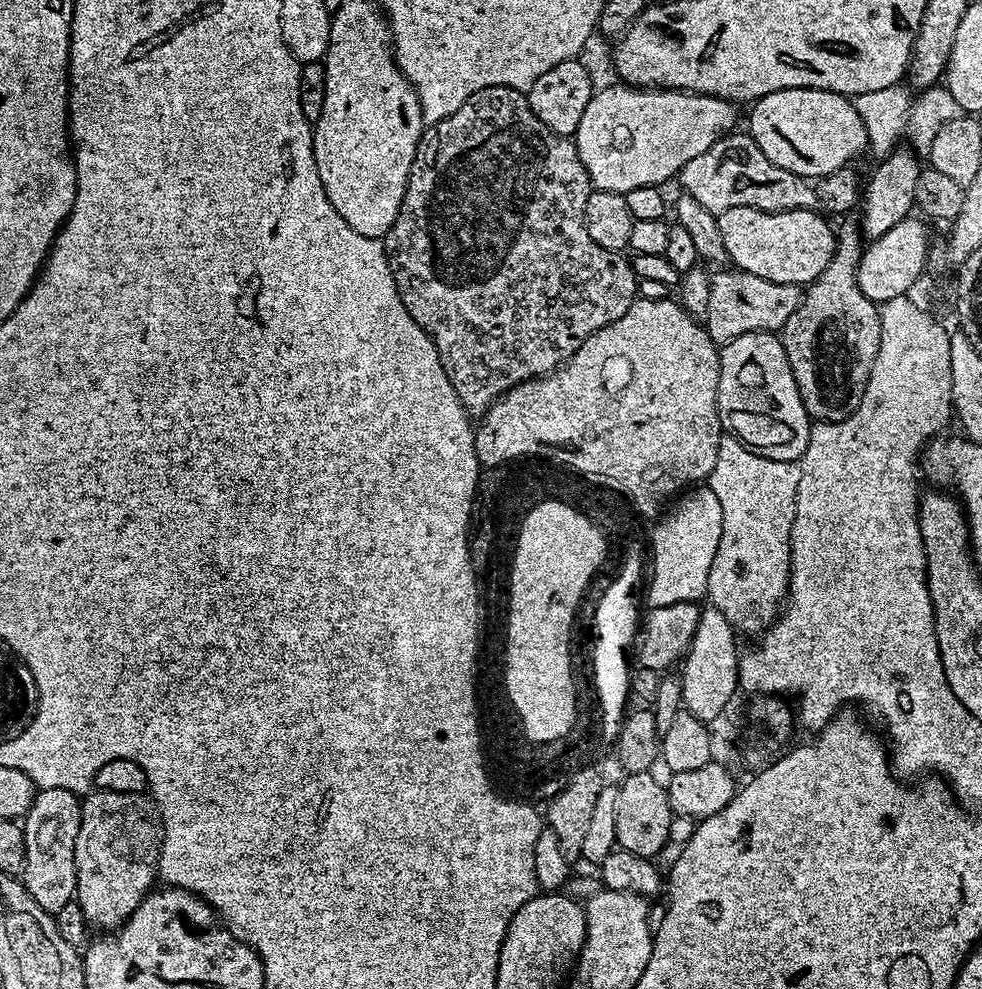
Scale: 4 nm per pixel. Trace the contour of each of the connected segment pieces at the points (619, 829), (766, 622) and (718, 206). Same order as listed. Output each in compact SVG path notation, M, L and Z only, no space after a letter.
M651 771L629 772L623 778L624 781L616 788L616 801L614 802L614 815L618 817L614 821L614 834L619 848L626 850L630 854L656 858L656 855L669 847L668 835L670 834L670 822L673 818L672 807L668 801L668 789L663 783L660 784L652 777Z
M735 438L721 439L720 449L718 450L718 462L714 462L712 475L708 477L706 484L714 490L714 495L718 497L718 502L722 502L722 538L718 542L718 554L714 554L714 562L710 566L710 578L708 579L707 599L711 607L722 610L726 618L736 629L737 633L756 632L763 633L764 629L772 625L778 613L781 611L781 601L788 595L788 561L792 559L792 547L788 545L792 537L792 519L796 509L796 495L798 494L798 478L800 477L799 463L791 460L771 460L765 456L759 456L751 448L745 448L739 440Z
M736 130L721 136L710 150L698 154L698 158L690 158L690 162L680 169L678 181L687 196L706 206L706 210L713 214L731 208L753 208L763 212L820 208L815 187L805 177L770 162L751 135L741 132Z

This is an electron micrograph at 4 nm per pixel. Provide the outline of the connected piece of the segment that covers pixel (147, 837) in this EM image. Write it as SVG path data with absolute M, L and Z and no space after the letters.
M92 790L80 805L78 838L74 842L75 903L96 930L115 930L144 901L158 876L164 827L151 795Z

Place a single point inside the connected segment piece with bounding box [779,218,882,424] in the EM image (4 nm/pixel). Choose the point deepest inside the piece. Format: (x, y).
(831, 341)

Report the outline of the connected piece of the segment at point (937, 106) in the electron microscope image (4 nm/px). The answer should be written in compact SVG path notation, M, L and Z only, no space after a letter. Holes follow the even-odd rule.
M893 86L882 90L870 90L858 94L854 98L858 118L862 118L862 126L866 130L867 151L873 152L876 158L883 158L897 147L900 135L907 130L912 135L912 140L921 146L927 146L932 142L932 135L938 131L947 120L953 120L961 115L961 110L954 102L954 96L944 86L933 86L923 89L920 96L911 104L908 101L909 89L904 86ZM905 88L905 89L904 89Z

